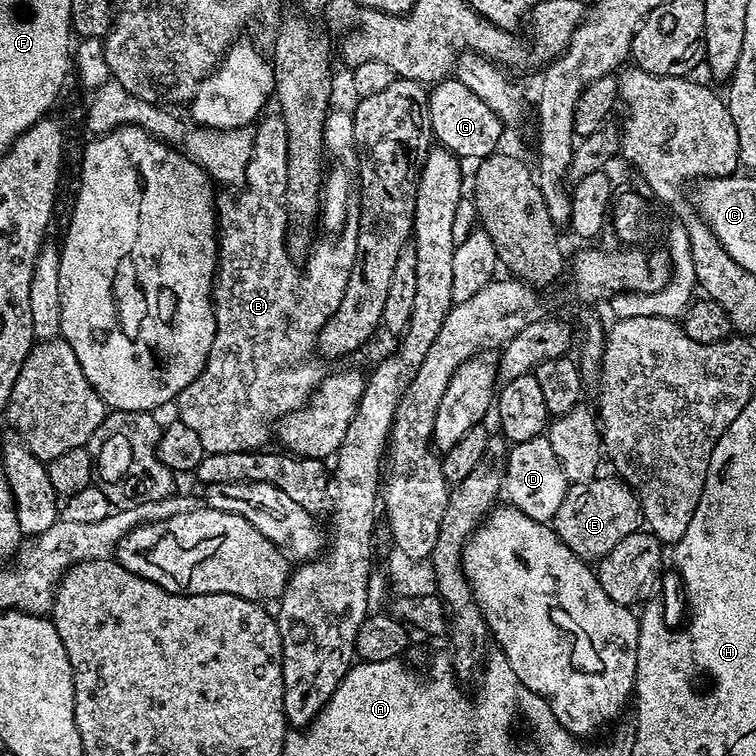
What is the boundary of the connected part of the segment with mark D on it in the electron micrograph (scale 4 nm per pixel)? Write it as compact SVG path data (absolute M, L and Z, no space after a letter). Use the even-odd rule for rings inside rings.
M541 434L509 447L503 491L506 500L508 496L507 503L511 507L522 510L522 514L535 520L550 522L554 514L558 514L558 506L562 506L562 498L566 498L569 487L570 481L566 478L547 435Z

